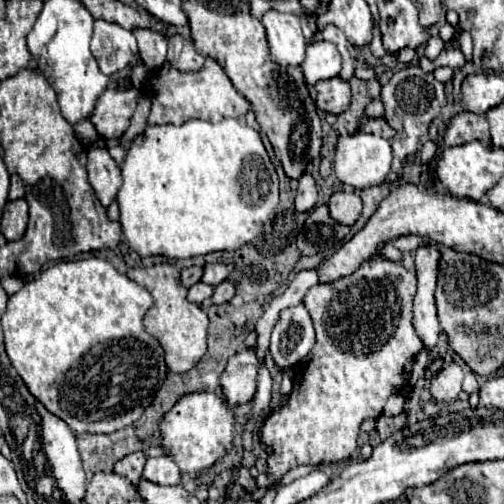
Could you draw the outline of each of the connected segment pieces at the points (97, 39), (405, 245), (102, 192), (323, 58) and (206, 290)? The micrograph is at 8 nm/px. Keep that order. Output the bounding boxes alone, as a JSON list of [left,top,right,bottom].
[[91,20,139,76],[393,236,427,252],[87,148,121,206],[301,42,341,86],[189,282,213,304]]

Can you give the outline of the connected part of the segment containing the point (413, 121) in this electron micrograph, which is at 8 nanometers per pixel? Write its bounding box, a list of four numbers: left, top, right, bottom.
[381,66,445,182]

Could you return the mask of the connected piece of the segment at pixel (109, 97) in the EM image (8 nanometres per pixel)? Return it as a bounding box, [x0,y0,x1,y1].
[89,88,141,140]

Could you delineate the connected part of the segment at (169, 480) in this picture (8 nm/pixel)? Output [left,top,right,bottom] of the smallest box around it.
[143,456,181,486]

